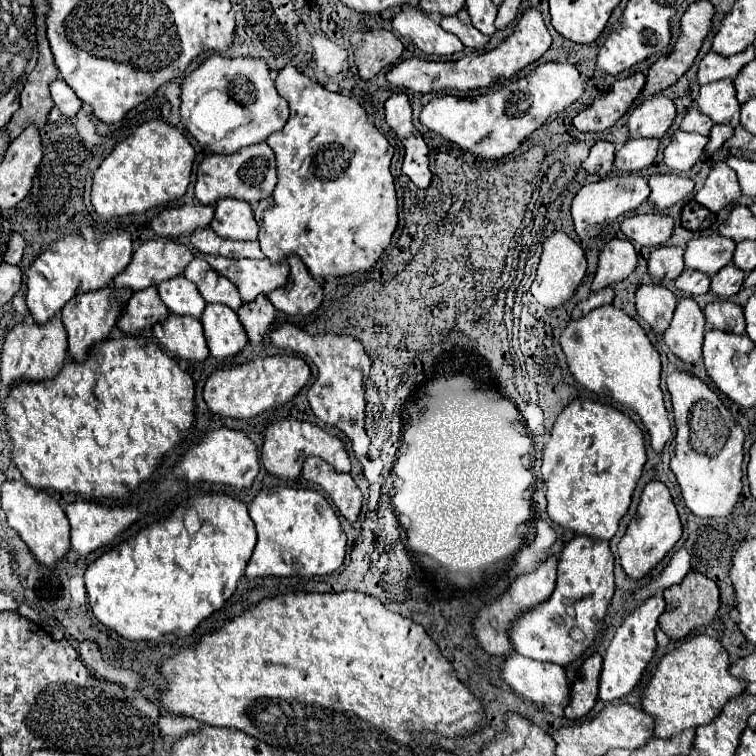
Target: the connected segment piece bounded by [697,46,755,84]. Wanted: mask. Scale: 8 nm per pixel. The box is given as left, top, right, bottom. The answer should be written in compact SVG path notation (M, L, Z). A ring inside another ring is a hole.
M749 46L747 50L743 50L741 54L735 56L721 56L717 52L707 52L699 64L699 84L707 84L707 82L715 82L715 80L735 80L737 74L741 72L741 68L755 60L755 48Z

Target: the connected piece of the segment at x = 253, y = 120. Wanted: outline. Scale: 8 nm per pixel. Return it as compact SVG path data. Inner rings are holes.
M219 54L209 56L197 70L193 70L185 84L181 84L181 122L185 130L201 144L209 154L235 154L245 146L265 142L273 132L283 130L289 120L289 104L281 100L275 90L275 84L269 76L269 68L261 58L223 58ZM195 120L207 120L201 124L201 130L195 126Z

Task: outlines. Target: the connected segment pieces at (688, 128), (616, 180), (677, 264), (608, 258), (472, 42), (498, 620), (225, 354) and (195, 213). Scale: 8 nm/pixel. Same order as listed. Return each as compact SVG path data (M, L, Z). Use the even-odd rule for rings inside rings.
M691 110L689 116L683 118L681 130L685 130L685 132L699 132L699 134L709 136L711 126L713 126L713 122L709 118L705 118L705 114L701 114L699 110Z
M623 174L623 176L605 178L595 184L585 184L571 202L571 216L573 216L573 224L579 240L597 238L601 230L613 224L621 214L637 210L647 200L647 196L649 196L647 180L641 178L639 174Z
M679 246L655 248L649 256L649 276L657 280L675 280L683 270L683 248Z
M611 240L601 250L597 274L591 284L591 292L599 292L605 286L625 280L637 266L637 252L629 240Z
M463 8L459 14L455 14L453 18L443 18L441 20L441 28L455 34L467 48L473 48L473 50L481 50L487 42L489 42L489 36L481 34L469 20L469 14L467 10Z
M551 556L543 564L539 564L539 568L535 572L519 576L499 600L495 600L491 606L487 606L487 608L483 608L479 612L479 616L475 620L475 634L477 634L479 644L489 654L509 656L513 652L513 644L511 644L511 638L509 638L509 630L521 618L521 614L527 614L529 610L533 610L535 606L543 604L553 594L553 590L555 590L555 570L557 570L557 560Z
M209 304L201 316L205 338L211 354L217 360L235 356L247 344L247 334L233 310L221 304Z
M199 202L169 208L153 218L151 228L157 236L175 240L179 236L189 236L195 230L207 228L213 220L213 212L213 206L201 206Z

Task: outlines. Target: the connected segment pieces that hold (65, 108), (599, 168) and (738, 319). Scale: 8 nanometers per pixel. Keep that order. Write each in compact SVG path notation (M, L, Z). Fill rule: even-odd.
M61 79L54 81L54 85L50 85L50 94L53 102L61 114L73 118L77 116L77 112L81 110L83 102L77 98L77 94Z
M597 142L587 160L583 162L583 168L589 174L597 174L601 178L605 178L611 170L613 170L613 160L615 160L615 144L611 142Z
M717 300L705 306L705 318L707 324L713 330L725 330L731 334L745 334L745 318L739 304L733 304L729 300Z

